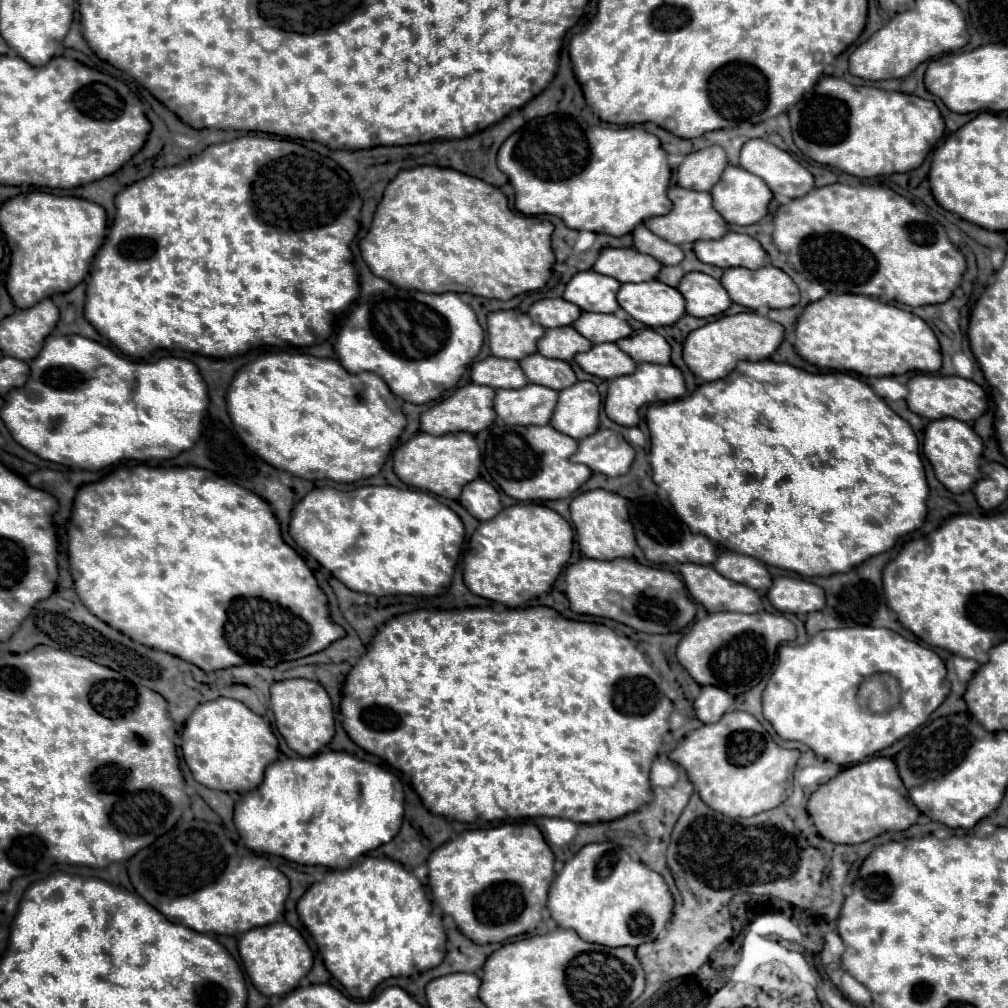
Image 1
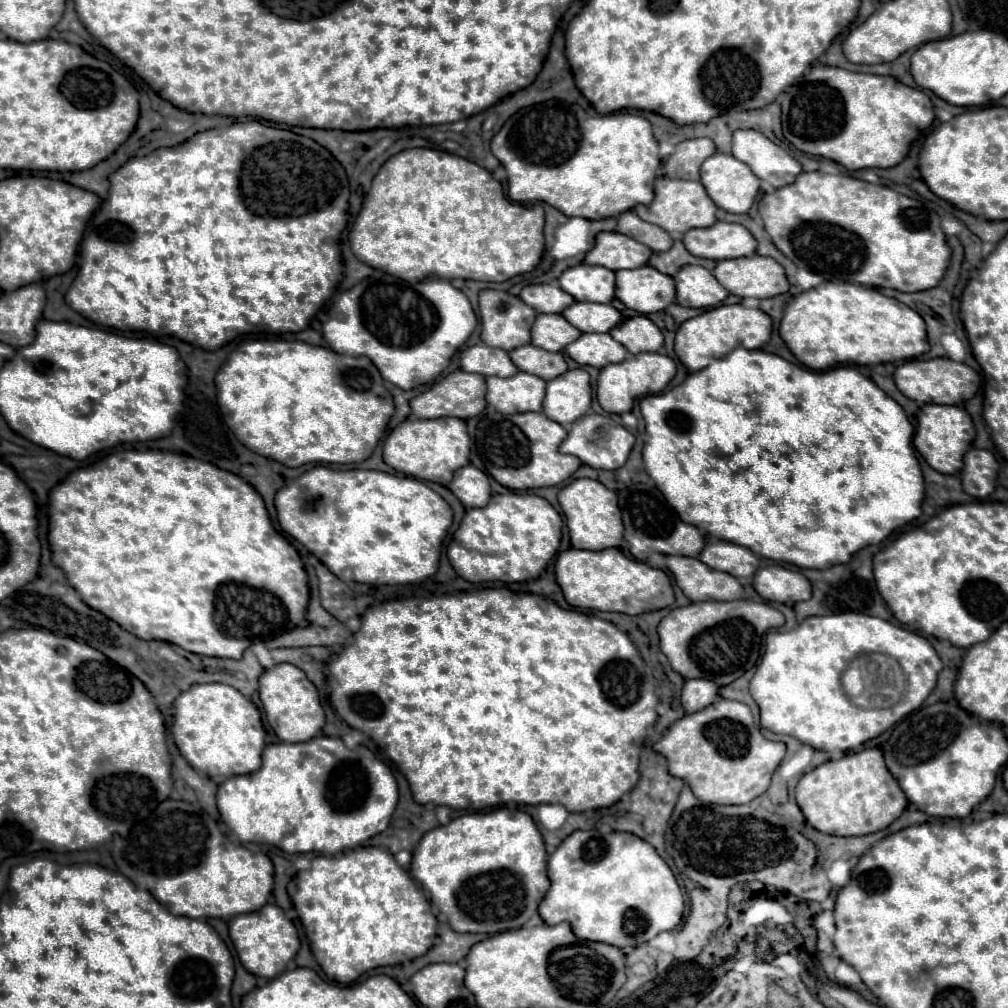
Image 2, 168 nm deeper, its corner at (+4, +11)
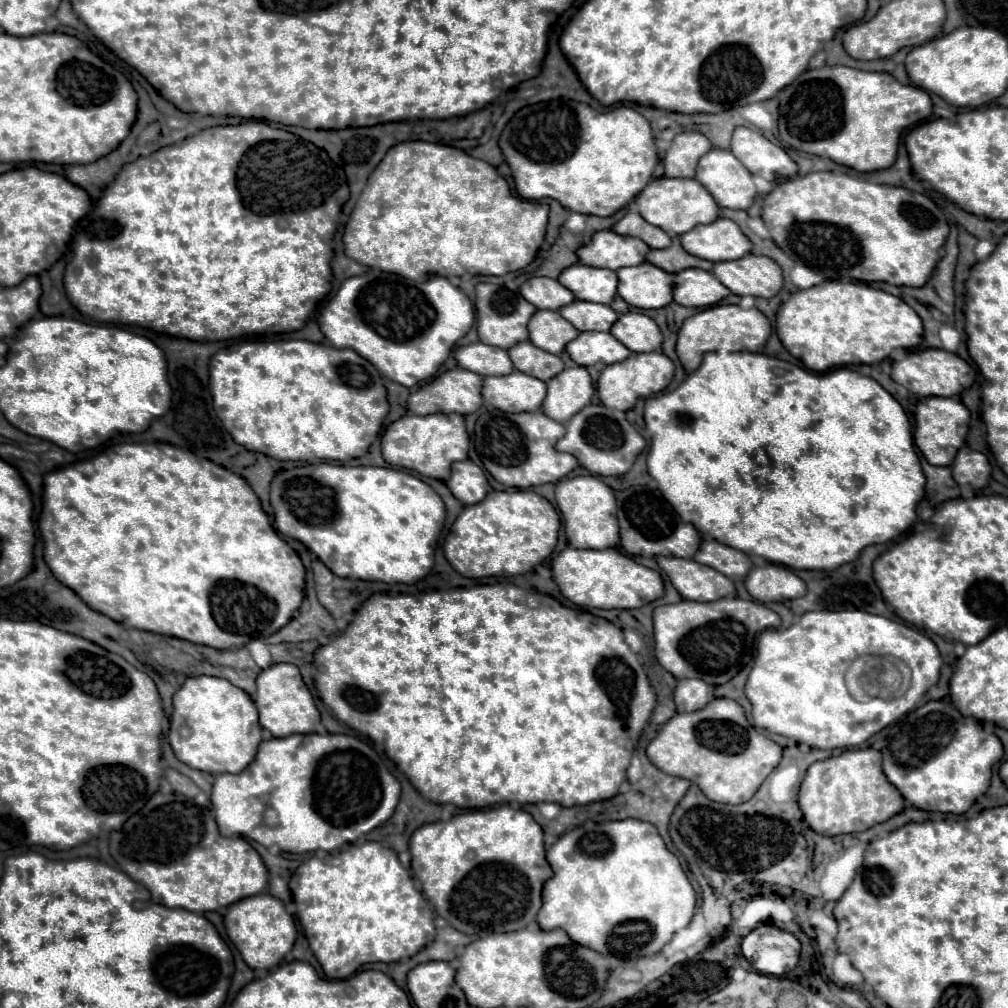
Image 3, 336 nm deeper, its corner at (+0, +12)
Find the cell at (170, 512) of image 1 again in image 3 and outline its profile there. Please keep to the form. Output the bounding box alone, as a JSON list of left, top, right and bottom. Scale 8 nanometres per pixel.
[40,443,306,649]

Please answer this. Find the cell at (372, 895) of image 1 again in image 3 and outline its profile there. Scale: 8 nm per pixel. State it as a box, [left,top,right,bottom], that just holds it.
[290,843,436,979]

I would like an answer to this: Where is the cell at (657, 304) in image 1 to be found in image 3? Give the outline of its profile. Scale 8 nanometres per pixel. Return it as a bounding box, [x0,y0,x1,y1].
[618,261,674,309]

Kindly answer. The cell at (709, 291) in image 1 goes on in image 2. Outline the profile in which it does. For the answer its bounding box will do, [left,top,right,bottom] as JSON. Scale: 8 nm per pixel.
[674,266,728,308]

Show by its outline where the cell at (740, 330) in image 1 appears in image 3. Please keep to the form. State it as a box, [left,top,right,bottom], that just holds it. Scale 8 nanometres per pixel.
[676,305,770,373]

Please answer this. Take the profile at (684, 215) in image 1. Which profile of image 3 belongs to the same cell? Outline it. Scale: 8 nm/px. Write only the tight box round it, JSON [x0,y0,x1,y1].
[636,177,720,235]

